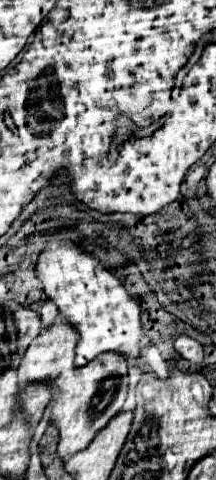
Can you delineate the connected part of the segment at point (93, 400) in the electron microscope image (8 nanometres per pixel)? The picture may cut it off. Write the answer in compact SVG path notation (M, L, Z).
M59 319L33 339L19 365L19 387L31 381L53 381L57 385L57 399L53 405L51 421L59 429L59 457L85 449L95 433L121 411L129 391L127 357L121 357L121 353L103 353L101 357L89 361L89 365L83 365L83 369L77 369L73 365L75 347L77 333L73 333L73 329L69 329L69 325Z

